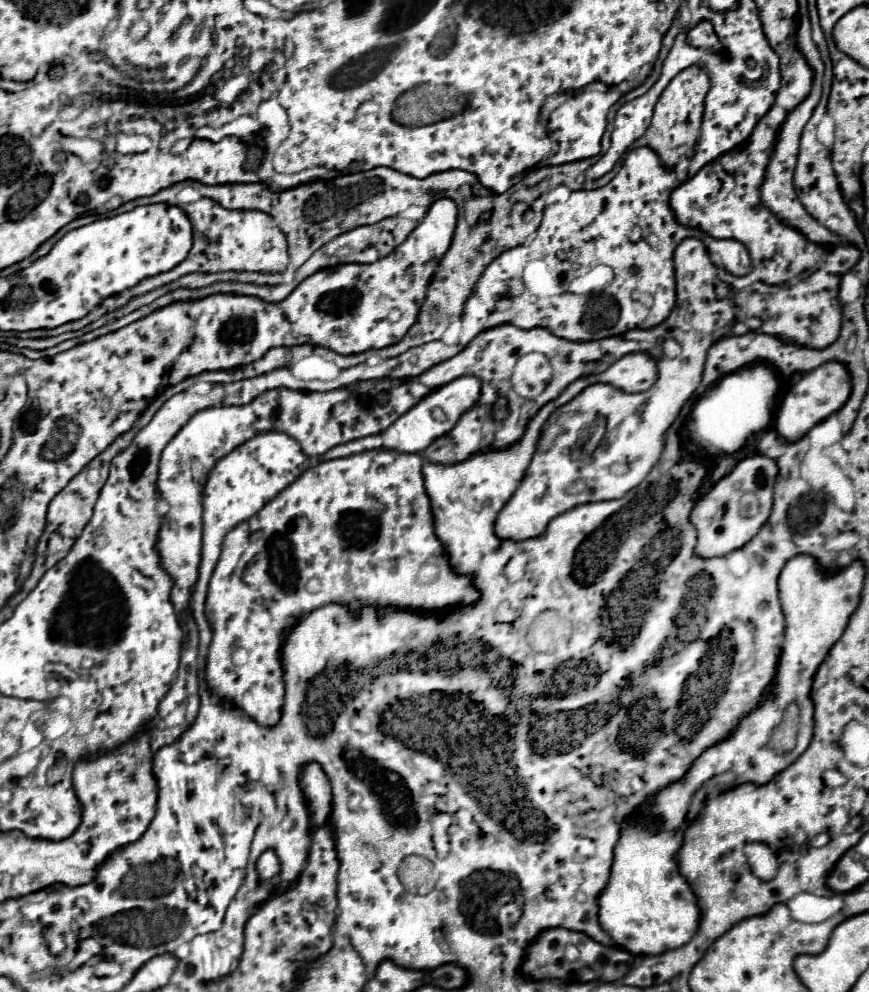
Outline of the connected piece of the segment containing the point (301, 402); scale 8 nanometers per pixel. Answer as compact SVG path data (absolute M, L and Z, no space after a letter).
M359 381L355 387L341 387L327 393L301 393L291 389L271 389L259 395L249 405L239 407L211 407L197 411L187 425L169 441L161 455L159 463L159 493L171 505L165 515L163 529L159 535L159 555L165 571L173 577L175 587L171 591L171 603L179 615L181 625L187 623L187 635L181 651L181 665L175 683L167 691L165 699L159 705L159 715L165 711L173 711L177 705L187 701L187 723L193 723L199 711L199 695L197 695L197 629L195 621L189 613L189 597L191 589L199 577L201 563L201 491L207 481L207 473L213 465L237 449L241 443L249 441L257 433L263 431L281 431L293 437L305 455L317 457L329 451L335 445L361 439L367 435L381 433L391 425L391 421L399 419L405 411L415 405L415 399L409 395L409 387L405 381Z

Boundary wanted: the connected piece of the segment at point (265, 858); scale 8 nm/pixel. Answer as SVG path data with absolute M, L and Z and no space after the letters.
M265 851L261 857L259 857L256 864L257 873L259 873L260 880L271 879L271 877L277 877L279 875L279 859L273 851Z

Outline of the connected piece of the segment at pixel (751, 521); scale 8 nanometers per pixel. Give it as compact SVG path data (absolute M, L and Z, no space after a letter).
M751 455L743 459L727 477L723 477L707 495L703 495L693 513L691 523L697 527L697 555L701 557L721 557L731 553L733 549L743 547L747 541L757 535L763 523L771 515L773 505L773 487L777 479L779 467L773 459L765 455Z

